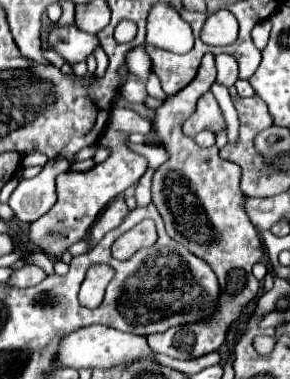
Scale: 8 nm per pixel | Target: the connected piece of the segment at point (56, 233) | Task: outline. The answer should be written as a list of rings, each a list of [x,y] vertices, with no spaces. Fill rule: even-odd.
[[[106,128],[104,134],[100,136],[100,144],[112,148],[112,154],[104,162],[96,164],[94,168],[90,168],[86,172],[68,170],[68,172],[62,172],[56,176],[56,182],[58,182],[56,184],[56,194],[58,194],[56,204],[44,216],[34,220],[28,228],[28,236],[34,246],[38,246],[42,252],[46,252],[54,258],[62,258],[62,254],[72,244],[76,244],[78,240],[82,240],[88,234],[88,230],[94,224],[94,220],[98,218],[98,214],[114,198],[118,198],[122,192],[126,192],[130,186],[134,186],[142,178],[142,174],[148,170],[148,160],[144,156],[128,150],[124,144],[126,140],[128,140],[128,134]]]

